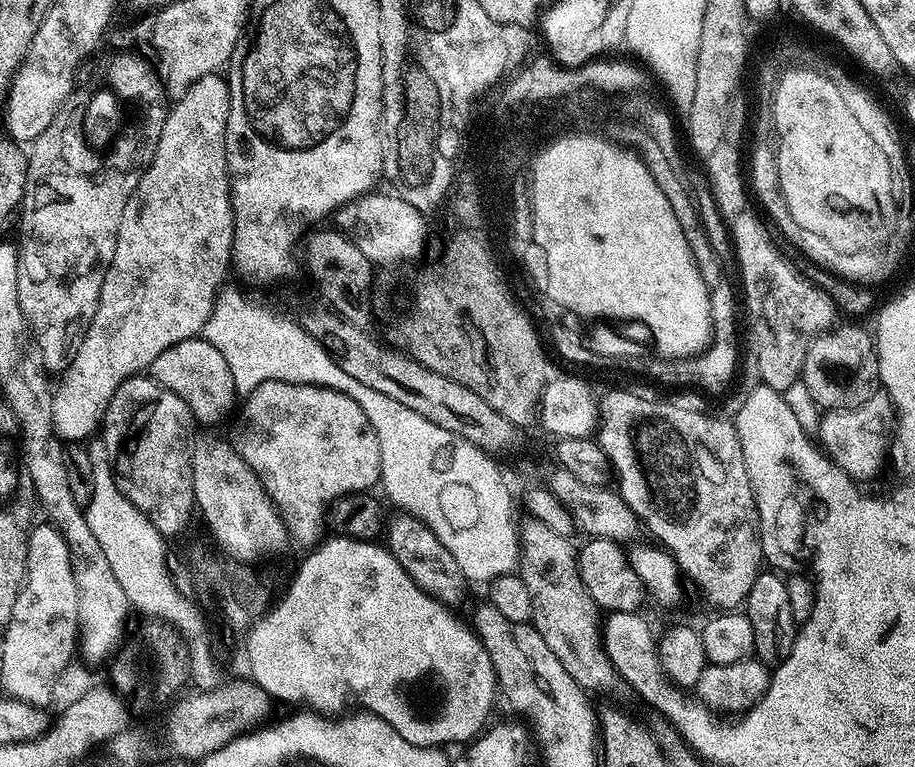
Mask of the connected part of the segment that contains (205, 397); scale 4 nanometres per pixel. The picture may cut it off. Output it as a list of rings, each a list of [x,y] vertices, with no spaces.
[[[200,336],[164,350],[152,363],[150,375],[157,384],[182,398],[202,426],[222,421],[231,412],[235,400],[238,400],[228,362],[217,348]]]

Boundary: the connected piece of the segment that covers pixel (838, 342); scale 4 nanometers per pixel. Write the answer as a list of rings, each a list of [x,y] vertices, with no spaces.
[[[839,326],[815,337],[806,350],[802,381],[820,410],[858,407],[878,391],[880,384],[880,363],[876,361],[873,337],[860,328]]]

